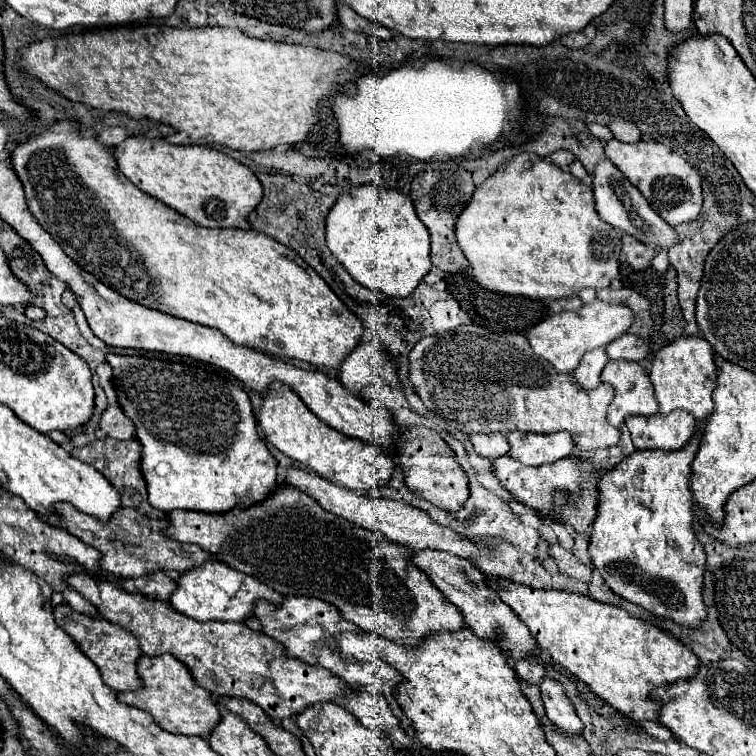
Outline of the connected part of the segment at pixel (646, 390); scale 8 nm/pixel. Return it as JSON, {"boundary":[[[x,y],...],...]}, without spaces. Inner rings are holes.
{"boundary":[[[607,361],[601,371],[601,381],[613,385],[615,397],[607,409],[607,421],[621,427],[629,415],[653,415],[659,405],[653,395],[653,385],[647,371],[635,361]]]}

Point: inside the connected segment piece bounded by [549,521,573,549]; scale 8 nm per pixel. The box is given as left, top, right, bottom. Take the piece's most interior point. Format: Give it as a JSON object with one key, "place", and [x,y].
{"place":[565,535]}

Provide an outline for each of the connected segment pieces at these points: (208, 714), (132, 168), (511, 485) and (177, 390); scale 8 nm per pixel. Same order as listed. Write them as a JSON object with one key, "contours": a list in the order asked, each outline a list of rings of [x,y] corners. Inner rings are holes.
{"contours":[[[[157,655],[157,657],[141,657],[139,659],[139,675],[143,679],[143,689],[139,691],[121,691],[117,697],[123,703],[137,705],[139,709],[149,711],[155,721],[167,729],[169,733],[177,735],[199,735],[199,737],[209,737],[213,727],[221,721],[221,713],[217,709],[215,697],[201,689],[193,675],[189,675],[189,669],[175,659],[173,655]]],[[[129,137],[115,147],[119,171],[141,191],[163,201],[201,227],[233,229],[261,203],[263,189],[255,173],[217,149],[169,145],[163,139]]],[[[509,455],[499,457],[493,461],[495,475],[501,479],[505,489],[509,489],[523,505],[535,509],[545,521],[559,519],[565,525],[573,527],[577,533],[589,537],[591,523],[597,515],[597,481],[601,471],[591,471],[585,463],[575,461],[573,457],[565,457],[563,461],[551,463],[551,465],[539,465],[539,467],[527,467],[519,461],[511,459]]],[[[107,353],[105,361],[111,365],[113,369],[113,387],[115,387],[115,395],[117,401],[123,409],[123,413],[133,421],[135,429],[137,429],[137,441],[141,443],[143,451],[141,451],[141,461],[139,461],[139,469],[141,475],[145,477],[147,483],[147,493],[149,493],[149,503],[153,507],[157,507],[163,513],[169,513],[173,509],[189,509],[189,511],[209,511],[209,513],[223,513],[229,511],[233,507],[237,507],[237,501],[245,503],[245,505],[253,505],[257,501],[263,501],[277,485],[277,459],[271,455],[271,451],[267,449],[265,441],[261,439],[259,431],[257,431],[257,419],[253,415],[253,405],[251,399],[247,395],[247,391],[229,381],[227,377],[207,369],[201,363],[183,363],[183,361],[175,361],[175,359],[165,359],[163,355],[115,355],[115,353]]]]}

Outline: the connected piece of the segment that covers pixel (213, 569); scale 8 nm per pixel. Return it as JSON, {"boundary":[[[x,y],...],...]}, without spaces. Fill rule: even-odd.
{"boundary":[[[205,561],[205,565],[197,565],[197,569],[189,569],[189,573],[181,573],[177,577],[177,589],[171,593],[171,605],[197,621],[245,621],[253,617],[253,607],[257,599],[271,601],[279,605],[283,595],[259,583],[257,579],[231,569],[221,561]]]}

